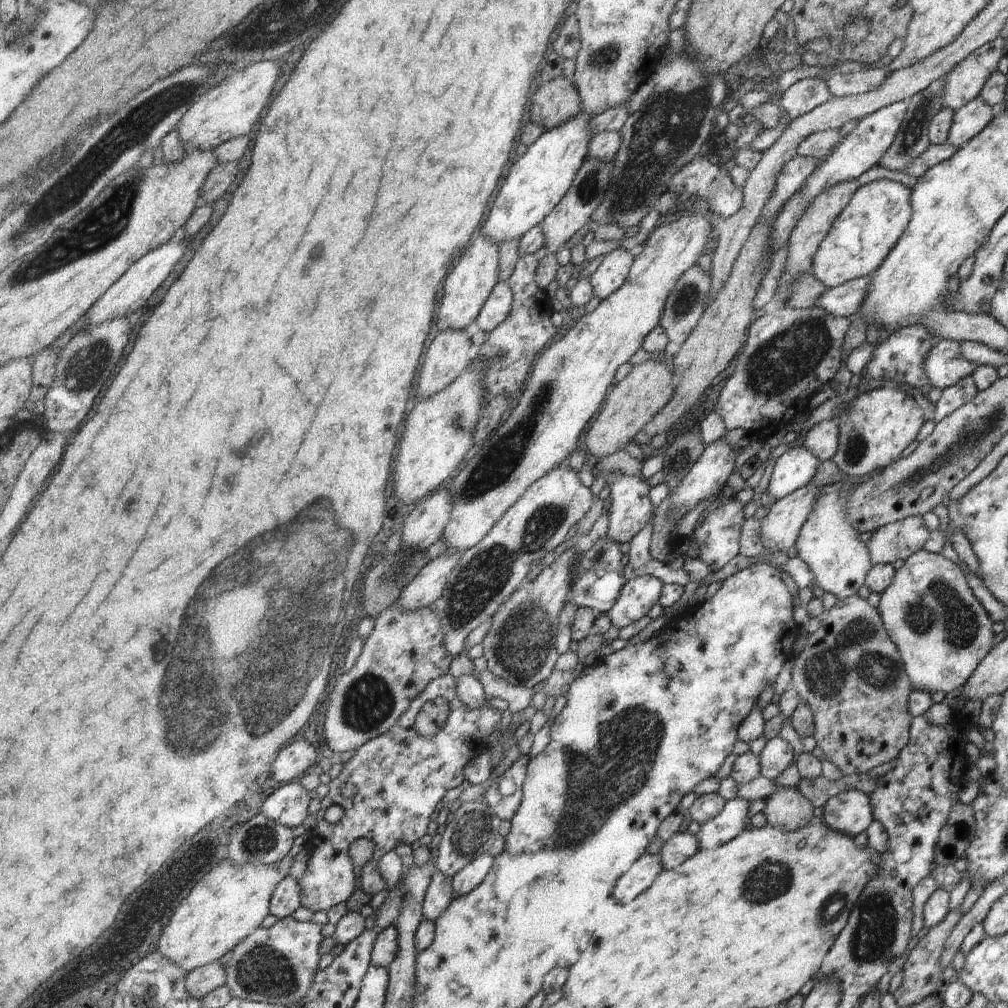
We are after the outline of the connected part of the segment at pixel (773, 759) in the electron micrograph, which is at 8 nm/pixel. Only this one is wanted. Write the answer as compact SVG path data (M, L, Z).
M780 737L770 739L758 755L759 776L771 781L791 764L793 755L790 745Z

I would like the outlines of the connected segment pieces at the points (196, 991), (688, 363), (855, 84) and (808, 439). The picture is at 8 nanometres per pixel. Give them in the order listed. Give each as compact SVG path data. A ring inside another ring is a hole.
M217 962L187 973L185 987L191 997L203 1000L211 992L226 986L226 981L226 964L221 966Z
M769 221L754 225L737 259L733 262L727 281L707 304L702 318L691 330L689 339L670 360L678 382L676 395L662 413L656 414L652 422L634 439L639 446L649 445L651 438L657 434L664 432L672 436L679 430L680 418L691 410L697 398L701 396L701 392L705 390L705 386L709 386L709 382L725 370L725 366L733 360L733 356L741 348L743 340L746 340L745 330L749 324L752 324L751 320L758 315L755 306L751 306L751 302L760 286L761 279L768 270L767 264L771 262L768 239L772 224L773 222Z
M871 68L871 70L859 70L859 72L849 72L849 74L833 74L831 78L824 80L830 96L845 97L846 95L857 95L867 93L878 88L886 80L890 72L881 68Z
M833 420L822 421L806 432L802 445L819 462L829 461L837 449L837 436Z

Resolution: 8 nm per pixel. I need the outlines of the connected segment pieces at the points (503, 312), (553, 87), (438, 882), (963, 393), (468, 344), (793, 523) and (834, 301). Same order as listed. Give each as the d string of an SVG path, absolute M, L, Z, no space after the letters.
M508 280L500 281L493 290L488 302L477 319L477 326L487 333L491 333L497 326L507 320L512 312L514 293Z
M561 76L549 82L539 82L531 93L529 120L539 124L542 129L549 131L559 127L582 112L582 99L574 80Z
M437 872L432 879L424 903L424 918L437 923L457 897L453 889L453 879Z
M971 376L959 380L956 384L945 388L941 392L941 397L935 403L933 424L939 423L943 418L950 416L957 408L964 406L977 394Z
M446 329L429 346L421 370L421 400L433 397L459 379L473 362L475 348L468 329Z
M810 482L784 498L773 501L769 512L759 520L761 543L770 552L786 552L794 547L801 526L812 512L818 488Z
M869 276L849 280L840 286L825 289L813 307L822 309L831 317L849 317L858 312L866 294Z

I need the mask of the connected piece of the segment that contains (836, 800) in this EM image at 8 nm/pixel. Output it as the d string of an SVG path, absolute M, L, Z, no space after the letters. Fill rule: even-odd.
M851 790L834 795L823 806L820 820L829 829L856 837L867 829L874 819L868 796L860 791Z

